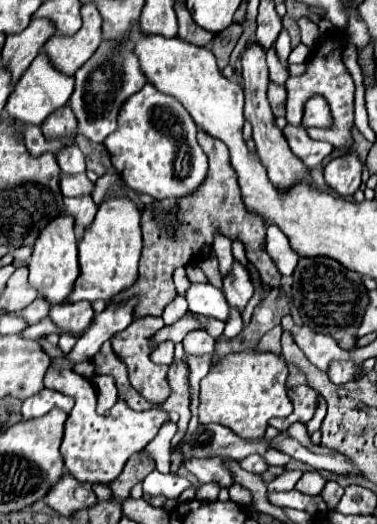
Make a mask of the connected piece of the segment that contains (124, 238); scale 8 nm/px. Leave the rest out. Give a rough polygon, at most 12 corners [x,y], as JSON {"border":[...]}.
{"border":[[100,204],[70,294],[110,300],[138,278],[140,210]]}

